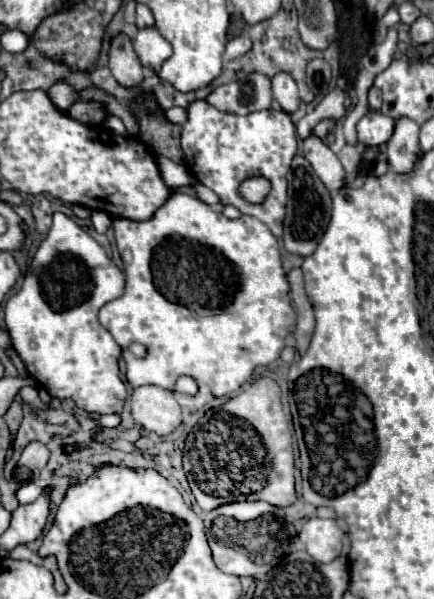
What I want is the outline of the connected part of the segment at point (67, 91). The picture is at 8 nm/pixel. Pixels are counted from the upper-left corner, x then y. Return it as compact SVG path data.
M64 82L54 84L54 86L48 90L48 96L50 96L52 104L54 104L60 112L68 112L70 106L76 102L76 100L74 100L74 98L76 98L74 88L68 86L68 84L64 84Z

